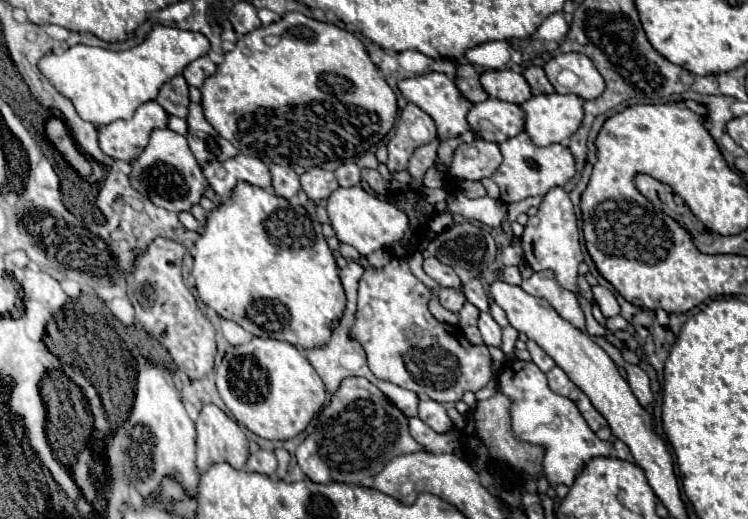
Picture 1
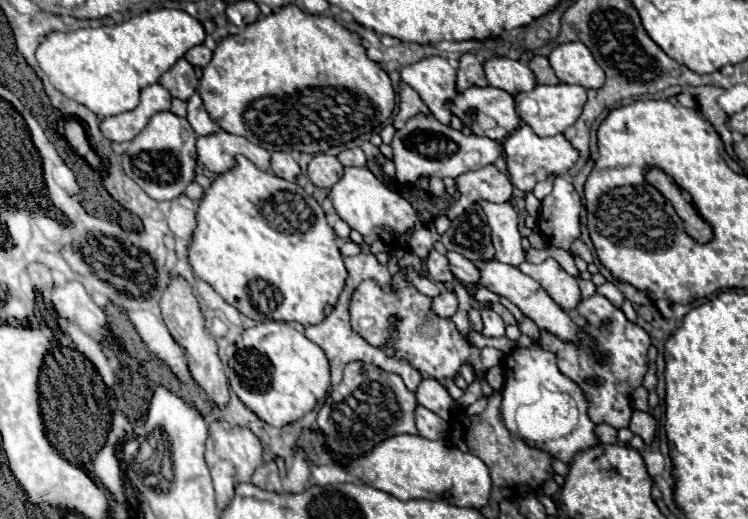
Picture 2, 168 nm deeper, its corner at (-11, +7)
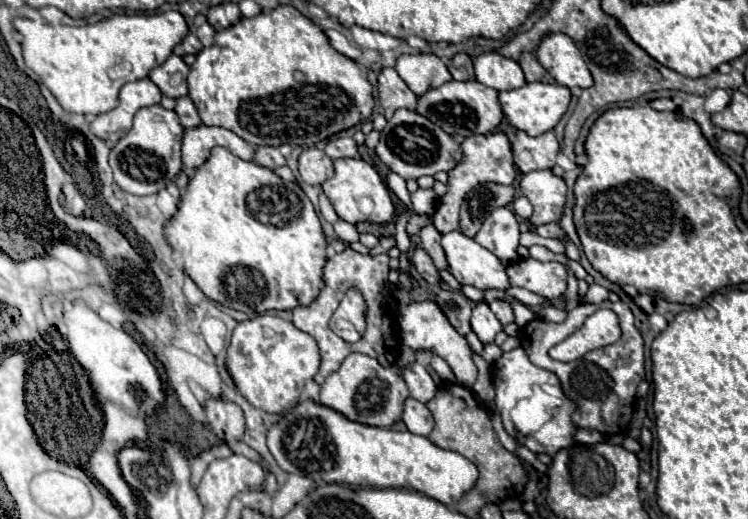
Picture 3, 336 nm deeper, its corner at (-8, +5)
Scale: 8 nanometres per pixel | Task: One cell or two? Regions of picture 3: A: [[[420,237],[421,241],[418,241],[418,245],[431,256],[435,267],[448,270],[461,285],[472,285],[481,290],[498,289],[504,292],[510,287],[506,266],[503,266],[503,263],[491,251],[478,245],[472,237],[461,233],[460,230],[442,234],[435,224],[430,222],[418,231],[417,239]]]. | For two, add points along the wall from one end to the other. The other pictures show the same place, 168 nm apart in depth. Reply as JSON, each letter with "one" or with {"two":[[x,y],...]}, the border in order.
{"A":{"two":[[442,234],[440,247],[444,253],[447,269]]}}

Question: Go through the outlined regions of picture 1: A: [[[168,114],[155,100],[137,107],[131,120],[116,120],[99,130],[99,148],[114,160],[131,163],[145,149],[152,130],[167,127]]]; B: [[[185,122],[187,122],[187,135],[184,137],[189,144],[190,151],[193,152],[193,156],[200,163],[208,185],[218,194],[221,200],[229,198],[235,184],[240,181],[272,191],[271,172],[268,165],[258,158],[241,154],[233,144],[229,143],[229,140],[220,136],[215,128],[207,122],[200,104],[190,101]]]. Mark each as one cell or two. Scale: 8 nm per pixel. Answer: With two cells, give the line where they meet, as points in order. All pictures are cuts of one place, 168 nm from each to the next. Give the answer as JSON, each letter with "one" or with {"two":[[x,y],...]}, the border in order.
{"A":"one","B":{"two":[[240,153],[226,159],[210,159],[200,164]]}}

